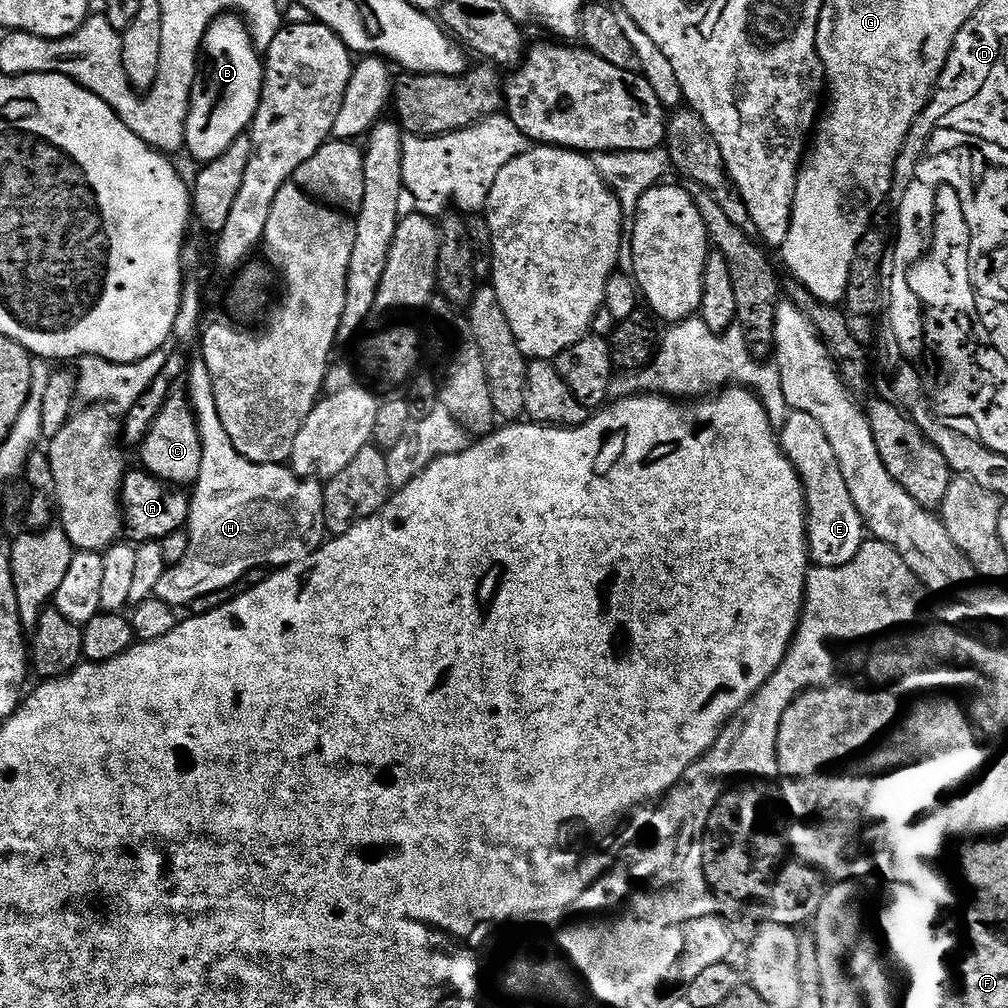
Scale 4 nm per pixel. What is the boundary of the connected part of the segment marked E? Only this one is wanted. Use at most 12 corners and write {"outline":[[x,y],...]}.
{"outline":[[789,411],[780,449],[804,484],[809,561],[854,560],[866,525],[820,423]]}

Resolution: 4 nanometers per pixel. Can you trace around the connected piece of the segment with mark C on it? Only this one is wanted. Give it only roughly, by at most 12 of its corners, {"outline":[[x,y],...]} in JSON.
{"outline":[[187,395],[159,405],[144,445],[143,471],[195,485],[202,438]]}

